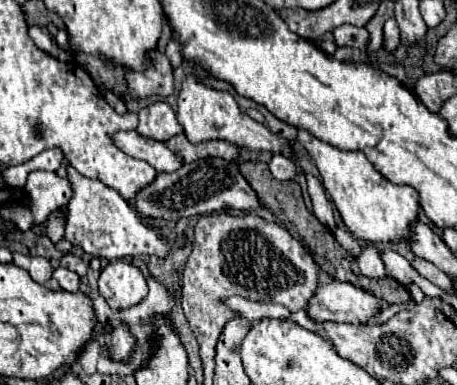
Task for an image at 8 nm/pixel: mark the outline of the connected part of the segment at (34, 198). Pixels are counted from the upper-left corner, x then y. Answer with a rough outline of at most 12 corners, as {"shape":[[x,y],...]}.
{"shape":[[31,172],[25,190],[43,236],[49,214],[71,200],[71,184],[55,172]]}

